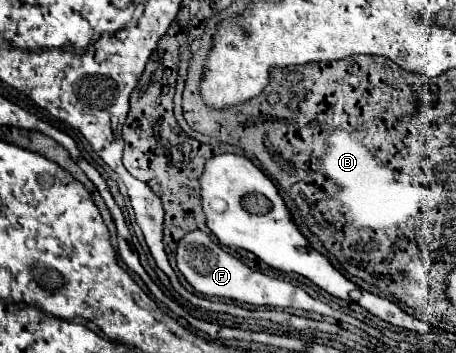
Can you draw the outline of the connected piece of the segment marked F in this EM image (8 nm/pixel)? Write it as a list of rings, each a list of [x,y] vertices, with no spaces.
[[[200,229],[186,233],[180,243],[178,243],[178,251],[176,251],[176,261],[178,261],[178,269],[180,273],[186,277],[186,281],[202,295],[206,297],[224,297],[224,299],[234,299],[240,303],[250,303],[256,307],[276,307],[276,309],[302,309],[302,311],[314,311],[320,313],[324,317],[336,317],[342,319],[342,313],[334,311],[332,307],[328,307],[326,303],[312,299],[306,291],[302,291],[300,287],[264,275],[260,271],[252,271],[250,267],[246,267],[240,259],[232,257],[230,253],[226,253],[218,243],[212,241],[212,237]]]

